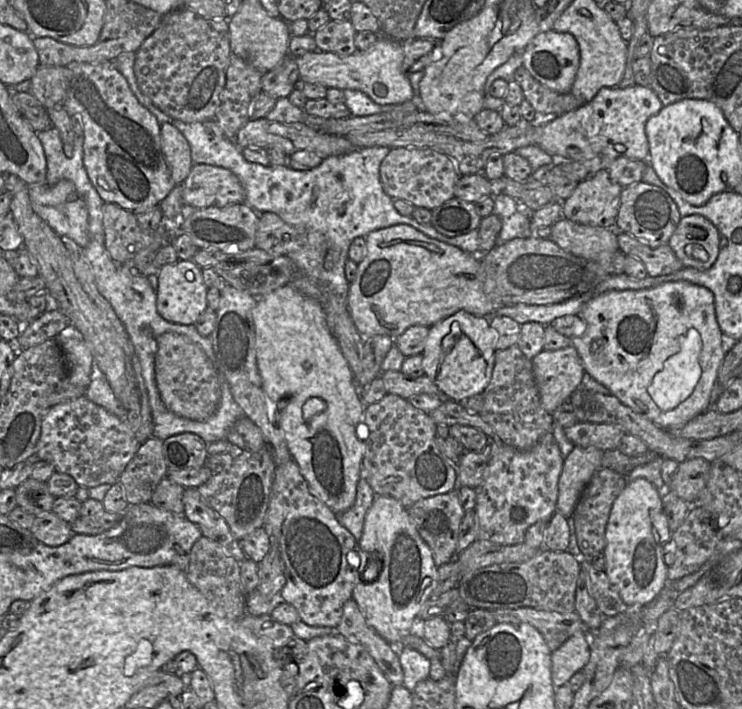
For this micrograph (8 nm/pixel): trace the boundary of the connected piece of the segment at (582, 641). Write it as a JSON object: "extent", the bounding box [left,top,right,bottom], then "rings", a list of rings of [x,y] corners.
{"extent":[552,632,593,688],"rings":[[[577,632],[552,652],[552,682],[556,688],[566,685],[571,677],[583,670],[591,656],[593,632]]]}

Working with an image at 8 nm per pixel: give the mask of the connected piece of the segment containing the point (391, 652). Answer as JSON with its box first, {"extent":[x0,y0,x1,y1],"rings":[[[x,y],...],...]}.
{"extent":[336,598,404,687],"rings":[[[352,598],[343,605],[343,613],[336,633],[353,644],[363,646],[393,687],[403,685],[404,673],[397,648],[366,623],[364,615]]]}

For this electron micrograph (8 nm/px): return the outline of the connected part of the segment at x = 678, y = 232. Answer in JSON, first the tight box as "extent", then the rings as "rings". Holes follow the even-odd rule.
{"extent":[667,215,720,271],"rings":[[[702,215],[681,217],[680,222],[667,244],[682,262],[684,268],[700,271],[708,270],[716,262],[720,252],[720,233],[715,225]],[[689,245],[699,245],[708,254],[706,261],[689,257],[685,249]]]}

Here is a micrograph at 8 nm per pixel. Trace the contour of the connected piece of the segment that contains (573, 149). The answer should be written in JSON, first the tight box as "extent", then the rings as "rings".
{"extent":[529,84,662,165],"rings":[[[635,84],[627,88],[602,87],[590,102],[575,110],[555,118],[529,122],[535,126],[538,133],[536,145],[553,157],[553,165],[560,164],[564,160],[588,159],[598,155],[649,161],[649,142],[645,133],[645,126],[648,119],[657,114],[662,107],[661,100],[650,86]]]}

